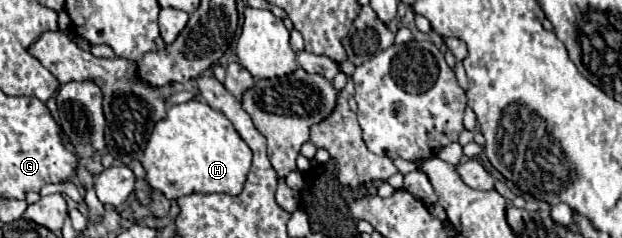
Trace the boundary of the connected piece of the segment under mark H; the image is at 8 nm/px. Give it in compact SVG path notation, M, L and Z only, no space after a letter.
M191 99L173 105L165 119L155 123L141 165L147 183L171 201L191 193L237 195L251 169L251 149L221 111L213 109L203 99Z

